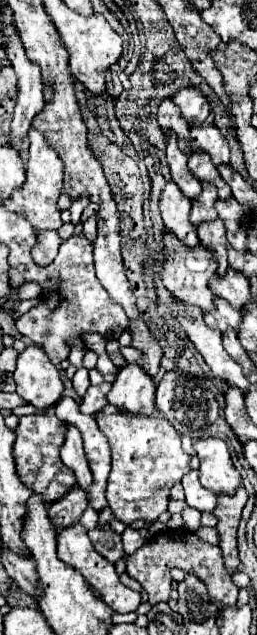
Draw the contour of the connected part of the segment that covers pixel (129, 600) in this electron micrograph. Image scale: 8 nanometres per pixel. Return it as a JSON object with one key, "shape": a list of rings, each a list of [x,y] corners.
{"shape":[[[75,523],[71,527],[65,527],[59,531],[57,535],[57,555],[63,563],[71,565],[71,567],[77,567],[81,571],[81,575],[87,579],[87,583],[91,585],[91,589],[95,591],[95,595],[105,601],[114,612],[117,613],[129,613],[129,611],[137,611],[139,603],[141,603],[141,593],[125,587],[121,581],[119,581],[119,575],[113,567],[113,563],[109,563],[103,555],[99,555],[93,547],[93,543],[89,541],[87,537],[87,531],[83,529],[83,525]]]}

